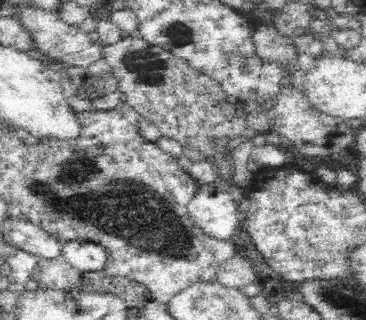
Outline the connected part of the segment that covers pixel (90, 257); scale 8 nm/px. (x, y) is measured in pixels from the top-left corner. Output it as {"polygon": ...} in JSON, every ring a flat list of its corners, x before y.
{"polygon":[[90,241,65,242,62,256,72,267,85,272,103,271,107,262,107,250]]}

